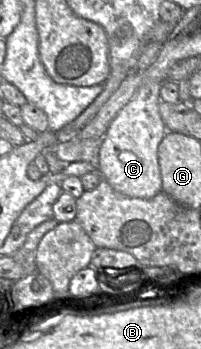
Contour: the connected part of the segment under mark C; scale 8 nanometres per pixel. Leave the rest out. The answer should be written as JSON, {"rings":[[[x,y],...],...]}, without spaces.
{"rings":[[[147,81],[118,112],[102,138],[97,158],[97,171],[118,193],[150,199],[162,192],[158,147],[167,128],[159,112],[161,81]]]}

